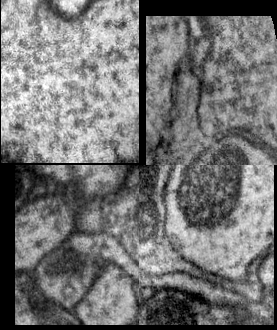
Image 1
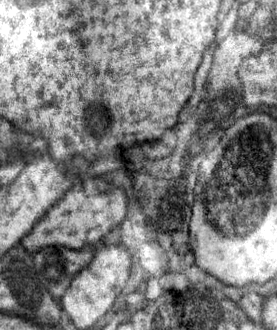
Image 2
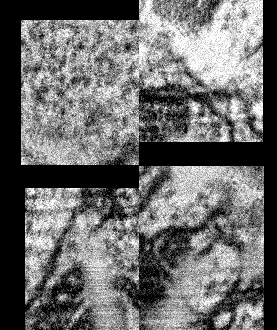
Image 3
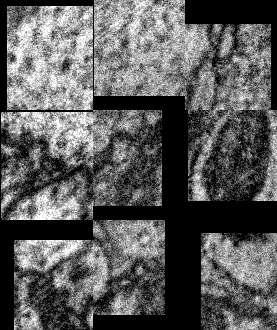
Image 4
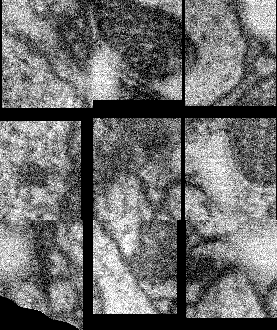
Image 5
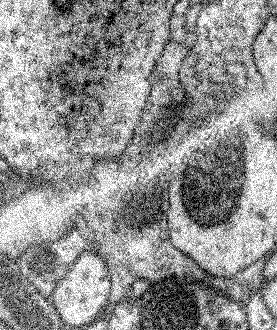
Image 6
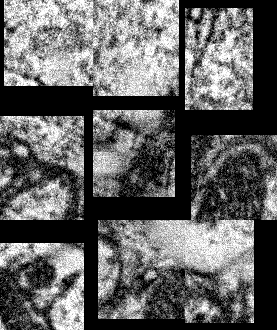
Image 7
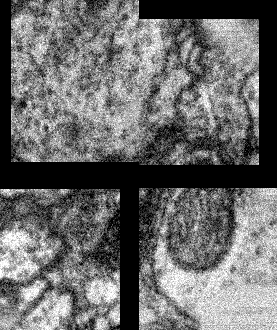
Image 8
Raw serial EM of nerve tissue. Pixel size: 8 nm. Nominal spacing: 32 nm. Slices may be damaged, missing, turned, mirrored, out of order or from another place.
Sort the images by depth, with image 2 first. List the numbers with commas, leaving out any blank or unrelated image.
2, 5, 8, 3, 6, 7, 4, 1

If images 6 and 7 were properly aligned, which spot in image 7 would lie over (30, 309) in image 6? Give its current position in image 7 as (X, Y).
(24, 321)

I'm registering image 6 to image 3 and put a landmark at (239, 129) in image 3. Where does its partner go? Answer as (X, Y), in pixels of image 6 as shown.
(253, 310)

